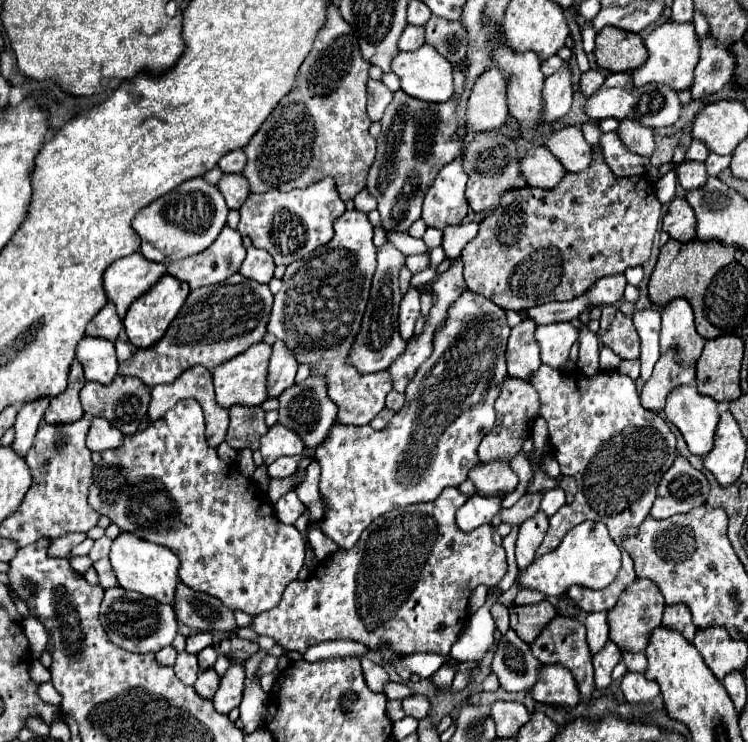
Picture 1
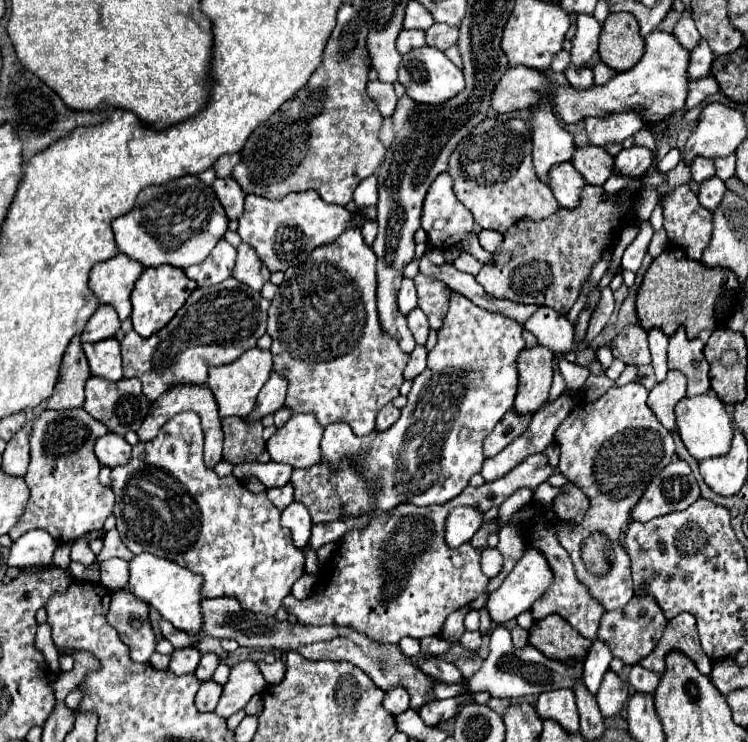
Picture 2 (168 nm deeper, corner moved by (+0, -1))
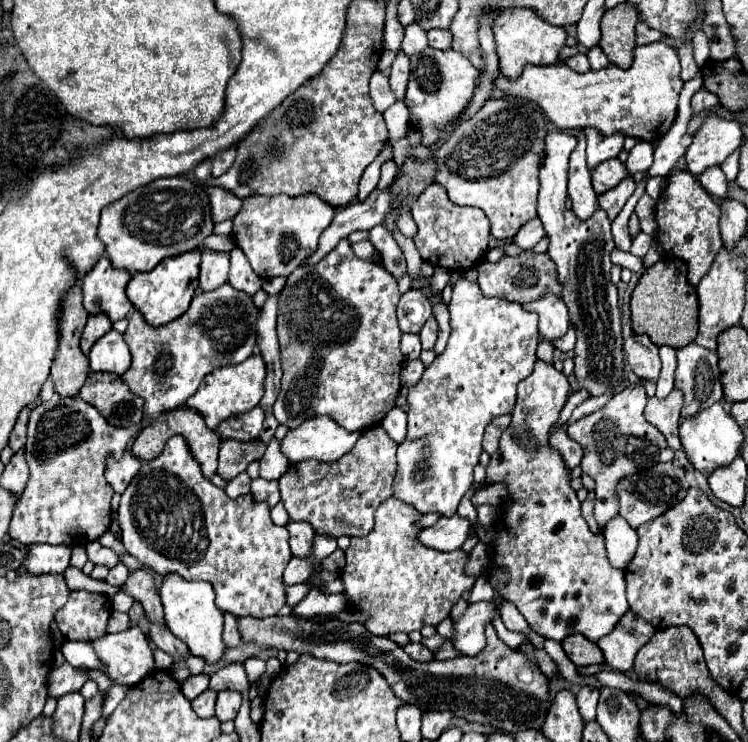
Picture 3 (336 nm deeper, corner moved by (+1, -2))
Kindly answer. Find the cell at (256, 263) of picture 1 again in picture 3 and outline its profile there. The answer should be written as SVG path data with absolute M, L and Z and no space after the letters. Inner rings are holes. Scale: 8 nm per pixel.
M236 246L230 252L230 286L254 296L262 288L262 278L250 268L250 262L246 260L246 254Z

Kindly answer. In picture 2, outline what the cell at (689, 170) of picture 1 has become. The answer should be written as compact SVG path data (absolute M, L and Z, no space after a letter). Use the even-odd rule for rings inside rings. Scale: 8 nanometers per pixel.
M717 177L709 179L707 183L701 183L701 189L699 189L699 201L701 205L707 209L707 211L715 211L719 207L719 203L723 201L723 195L727 193L727 187L723 181L719 181Z

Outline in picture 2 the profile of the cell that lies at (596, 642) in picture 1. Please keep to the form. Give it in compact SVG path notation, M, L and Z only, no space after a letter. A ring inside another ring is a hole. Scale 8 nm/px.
M599 639L593 641L591 645L591 651L583 663L583 685L587 687L587 691L591 695L597 695L599 691L599 685L601 685L601 679L605 675L605 671L609 669L609 663L611 663L613 655L609 651L609 647L605 647L603 643L599 643Z

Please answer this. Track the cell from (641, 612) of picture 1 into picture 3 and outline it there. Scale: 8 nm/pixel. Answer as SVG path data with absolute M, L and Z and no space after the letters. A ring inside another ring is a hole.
M628 610L622 616L622 620L614 626L614 630L598 640L598 646L604 654L604 662L612 670L620 670L620 672L632 670L638 650L646 642L650 642L654 632L656 628L650 622Z

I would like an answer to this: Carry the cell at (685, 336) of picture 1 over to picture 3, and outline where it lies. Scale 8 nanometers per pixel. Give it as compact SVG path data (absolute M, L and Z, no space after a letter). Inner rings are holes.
M696 342L676 350L678 368L676 368L676 386L684 392L684 408L682 416L694 416L698 410L708 408L722 400L722 384L720 384L720 370L718 370L718 356L716 352L698 346Z

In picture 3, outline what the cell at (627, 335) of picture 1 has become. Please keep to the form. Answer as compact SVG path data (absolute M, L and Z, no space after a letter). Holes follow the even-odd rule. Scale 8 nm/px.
M632 334L628 340L624 340L624 352L626 352L626 362L630 364L636 376L648 380L658 378L660 372L658 346L652 344L652 340L646 334Z

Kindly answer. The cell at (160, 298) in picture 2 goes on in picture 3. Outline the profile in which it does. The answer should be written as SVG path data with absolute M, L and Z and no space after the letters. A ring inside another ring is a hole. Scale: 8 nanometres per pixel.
M200 250L190 252L190 256L178 256L178 260L162 260L162 264L154 268L154 272L132 276L132 280L128 282L128 300L144 316L148 326L164 326L186 312L198 290L198 264Z

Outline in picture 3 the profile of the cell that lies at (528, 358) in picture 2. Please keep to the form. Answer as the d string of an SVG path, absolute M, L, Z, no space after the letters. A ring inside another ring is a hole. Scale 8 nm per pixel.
M536 360L532 374L518 384L512 424L502 434L500 448L490 458L490 464L486 468L486 482L504 482L510 492L510 500L504 504L504 508L500 510L500 518L494 524L496 534L492 542L492 562L510 572L510 582L498 590L500 596L508 598L520 610L534 632L556 642L560 642L568 634L578 632L596 642L598 638L612 632L614 624L628 610L628 600L624 572L610 566L604 550L604 538L592 534L580 514L580 502L576 498L576 492L570 488L570 470L564 466L558 452L550 450L548 446L548 430L558 420L568 392L568 378L552 364L542 360Z

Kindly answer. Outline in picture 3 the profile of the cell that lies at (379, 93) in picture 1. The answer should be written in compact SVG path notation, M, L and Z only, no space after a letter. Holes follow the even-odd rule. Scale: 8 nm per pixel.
M378 70L370 78L370 98L372 98L372 104L378 112L386 112L396 102L396 96L390 90L388 78Z

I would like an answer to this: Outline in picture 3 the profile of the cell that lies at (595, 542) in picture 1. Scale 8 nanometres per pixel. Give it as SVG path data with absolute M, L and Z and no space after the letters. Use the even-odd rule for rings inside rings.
M498 598L470 604L466 614L454 624L454 636L452 636L454 646L464 656L476 656L486 646L486 638L484 638L486 624L494 622L500 610L502 604Z

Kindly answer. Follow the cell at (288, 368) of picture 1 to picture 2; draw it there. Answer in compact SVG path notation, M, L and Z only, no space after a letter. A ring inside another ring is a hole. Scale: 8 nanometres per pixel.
M273 371L269 381L265 383L265 387L261 389L261 393L257 397L257 409L253 409L251 415L247 415L245 419L255 423L255 421L261 421L265 415L275 413L277 409L283 407L285 395L287 395L287 381L279 373Z

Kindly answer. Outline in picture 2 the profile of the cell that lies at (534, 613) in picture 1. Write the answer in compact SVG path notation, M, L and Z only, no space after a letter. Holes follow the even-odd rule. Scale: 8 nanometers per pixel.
M549 615L547 619L537 621L537 627L531 629L531 645L543 651L551 659L571 659L583 661L591 647L591 641L581 637L565 619L559 615Z

